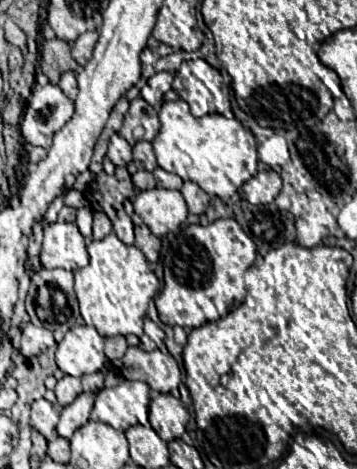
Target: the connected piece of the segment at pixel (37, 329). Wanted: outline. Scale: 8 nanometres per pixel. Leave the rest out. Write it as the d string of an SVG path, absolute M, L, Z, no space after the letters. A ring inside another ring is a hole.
M30 286L25 298L26 312L30 320L22 329L21 345L19 351L21 354L29 358L38 356L43 350L50 349L57 345L53 333L43 326L42 321L35 312L35 297L37 288Z

